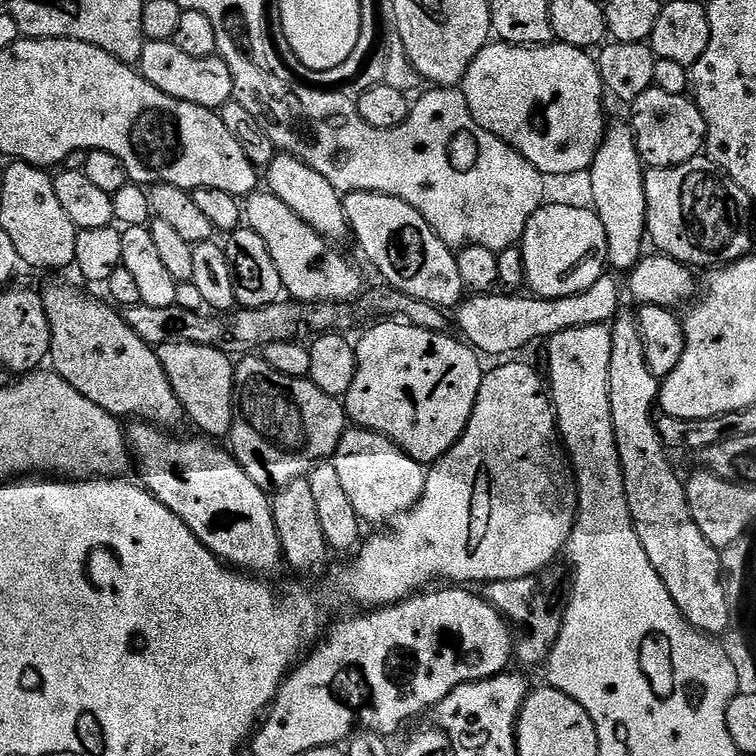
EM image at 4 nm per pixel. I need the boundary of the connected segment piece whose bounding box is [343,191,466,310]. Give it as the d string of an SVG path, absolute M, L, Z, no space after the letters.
M354 191L347 193L343 201L349 231L389 287L436 308L452 310L460 306L466 290L459 277L456 255L418 210L381 192Z

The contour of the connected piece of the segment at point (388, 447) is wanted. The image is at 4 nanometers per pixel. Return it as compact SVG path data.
M352 426L344 431L336 447L336 455L331 457L330 462L334 470L338 470L342 487L346 489L346 494L350 497L350 502L354 505L354 510L359 514L361 521L368 523L369 520L372 524L380 524L376 526L387 525L384 524L387 520L395 521L404 513L409 512L419 502L424 489L425 465L410 458L391 440L387 440L377 432L370 431L369 428Z

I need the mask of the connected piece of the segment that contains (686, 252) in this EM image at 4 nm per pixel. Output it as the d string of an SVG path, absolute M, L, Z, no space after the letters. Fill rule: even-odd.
M707 155L673 168L648 168L644 173L648 230L657 253L693 269L712 270L743 260L752 248L754 201Z

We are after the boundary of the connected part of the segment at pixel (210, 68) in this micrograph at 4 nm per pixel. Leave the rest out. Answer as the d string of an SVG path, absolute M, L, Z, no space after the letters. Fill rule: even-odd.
M149 40L142 50L138 71L146 82L162 90L162 94L175 100L190 102L194 106L219 110L233 99L230 66L226 66L219 54L193 58L178 50L176 43L171 40Z

